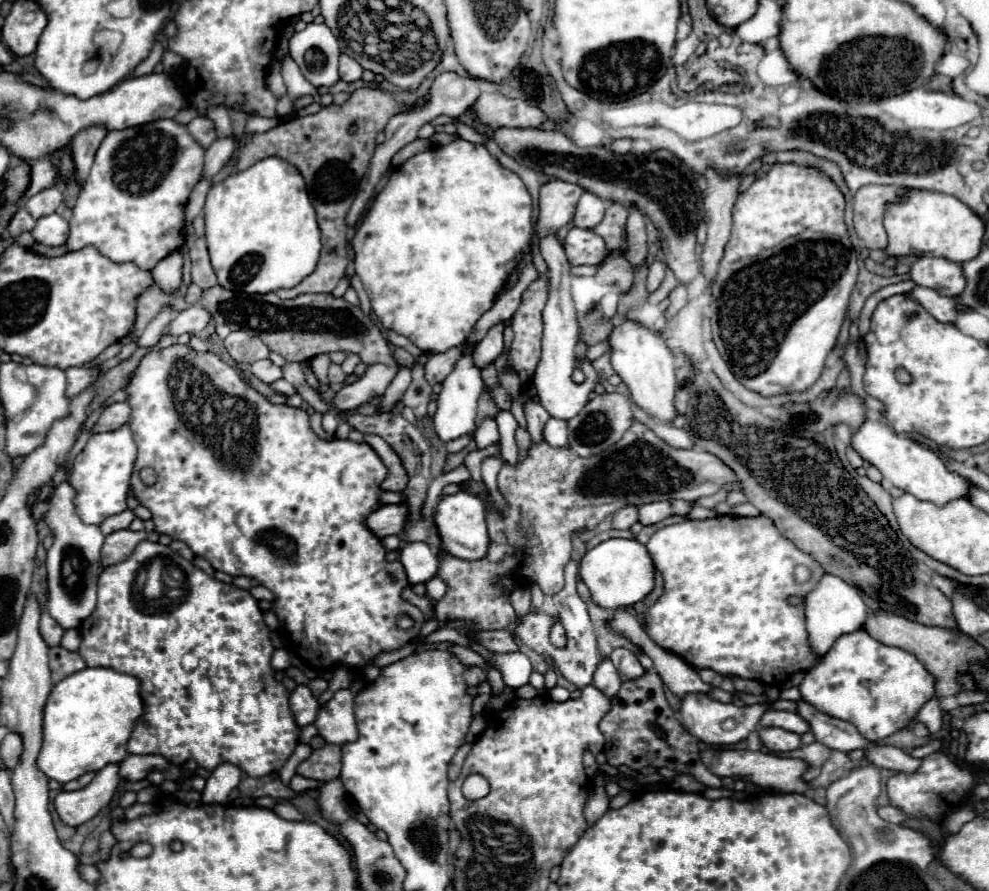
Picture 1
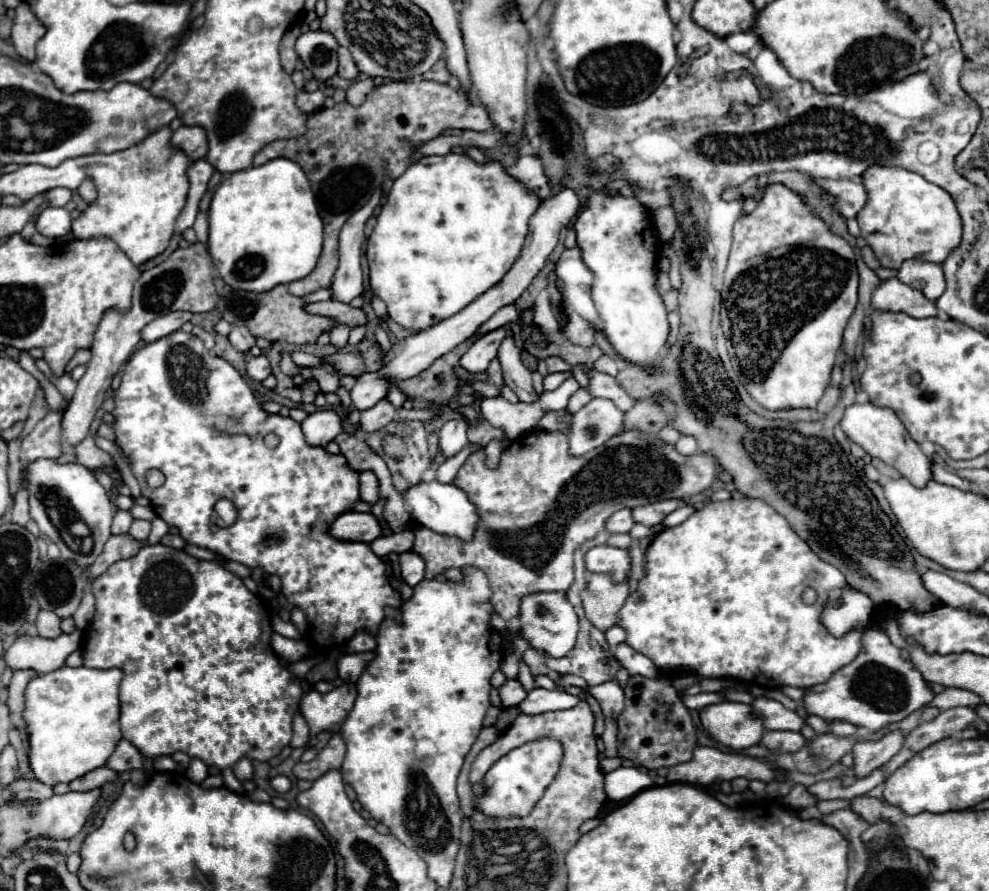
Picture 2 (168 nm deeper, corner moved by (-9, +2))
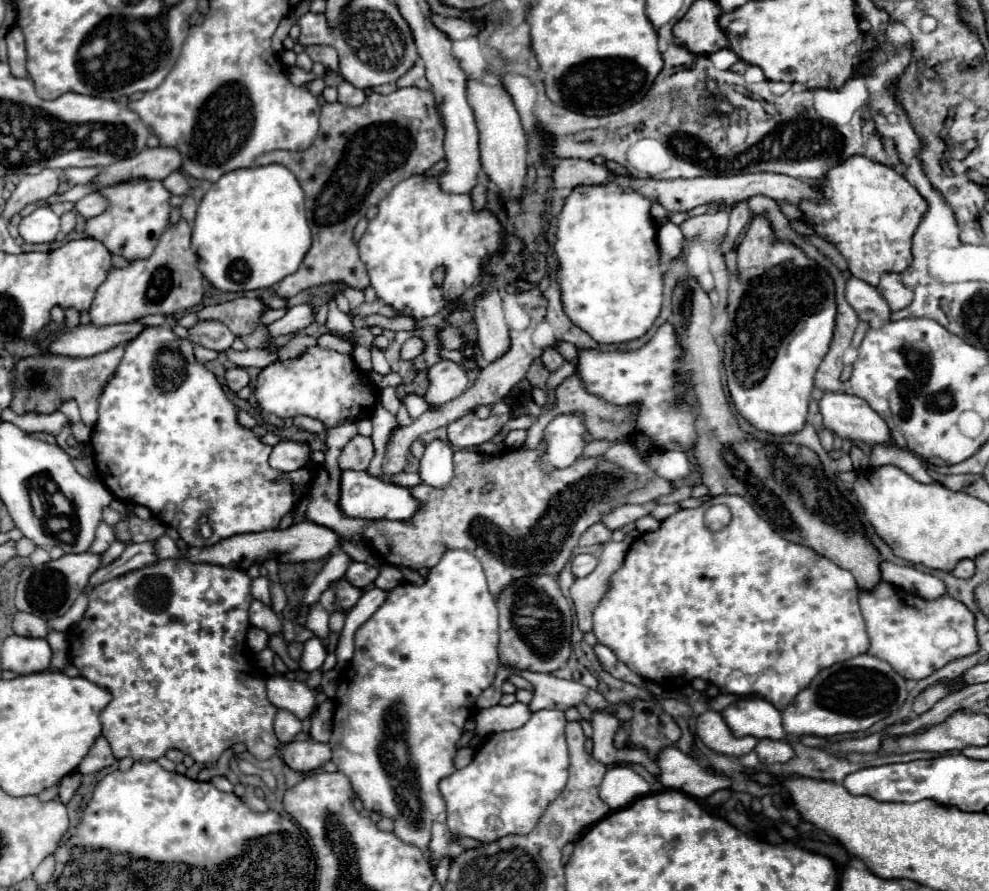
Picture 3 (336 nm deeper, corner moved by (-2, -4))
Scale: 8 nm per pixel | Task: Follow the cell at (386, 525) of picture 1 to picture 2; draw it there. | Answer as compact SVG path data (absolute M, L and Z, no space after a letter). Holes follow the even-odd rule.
M344 512L334 518L334 522L328 528L328 534L338 540L370 544L372 540L382 536L382 528L372 514Z

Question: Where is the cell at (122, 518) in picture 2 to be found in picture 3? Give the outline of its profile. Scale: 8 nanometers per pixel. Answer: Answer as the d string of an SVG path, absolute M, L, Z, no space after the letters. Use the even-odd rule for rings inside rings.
M101 522L101 524L97 526L97 536L95 536L95 542L93 542L93 546L89 548L89 552L93 552L93 554L103 554L103 552L111 546L111 542L113 542L113 526L109 526L107 522Z

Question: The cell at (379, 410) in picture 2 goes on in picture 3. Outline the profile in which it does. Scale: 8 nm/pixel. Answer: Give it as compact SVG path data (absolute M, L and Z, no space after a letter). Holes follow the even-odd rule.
M357 434L343 448L343 452L339 456L339 466L341 466L341 470L349 470L349 468L353 468L353 470L367 470L373 454L375 454L373 440L369 436Z

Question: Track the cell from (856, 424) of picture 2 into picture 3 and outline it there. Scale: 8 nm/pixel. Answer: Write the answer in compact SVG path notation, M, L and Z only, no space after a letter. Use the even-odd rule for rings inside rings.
M825 392L825 396L819 402L819 410L823 414L823 426L839 438L847 438L851 442L865 442L867 446L893 446L891 430L885 424L885 420L877 412L873 412L873 408L869 408L865 400L857 396Z

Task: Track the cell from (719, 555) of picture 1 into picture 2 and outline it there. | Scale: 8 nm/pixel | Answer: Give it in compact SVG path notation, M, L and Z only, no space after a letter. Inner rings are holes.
M746 496L740 500L708 502L686 522L664 528L650 542L642 572L644 576L636 592L644 602L636 604L636 596L628 596L624 606L616 612L616 618L618 626L626 632L626 644L648 656L662 674L698 674L704 678L734 678L740 682L756 680L756 684L768 688L796 686L806 690L826 682L832 670L838 670L844 662L852 662L862 650L864 628L852 628L836 638L820 622L824 606L838 604L848 586L844 574L816 558L788 522L760 498ZM810 572L816 572L816 576L808 578ZM806 586L812 586L818 594L816 602L810 606L802 602L802 590Z

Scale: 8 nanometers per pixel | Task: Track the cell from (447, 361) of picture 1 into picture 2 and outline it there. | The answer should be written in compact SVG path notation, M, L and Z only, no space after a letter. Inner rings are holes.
M510 304L510 306L500 308L488 322L484 322L484 324L478 328L478 332L480 332L480 334L488 334L488 332L492 332L492 330L496 330L496 328L508 324L508 322L516 322L516 320L518 320L516 308Z

